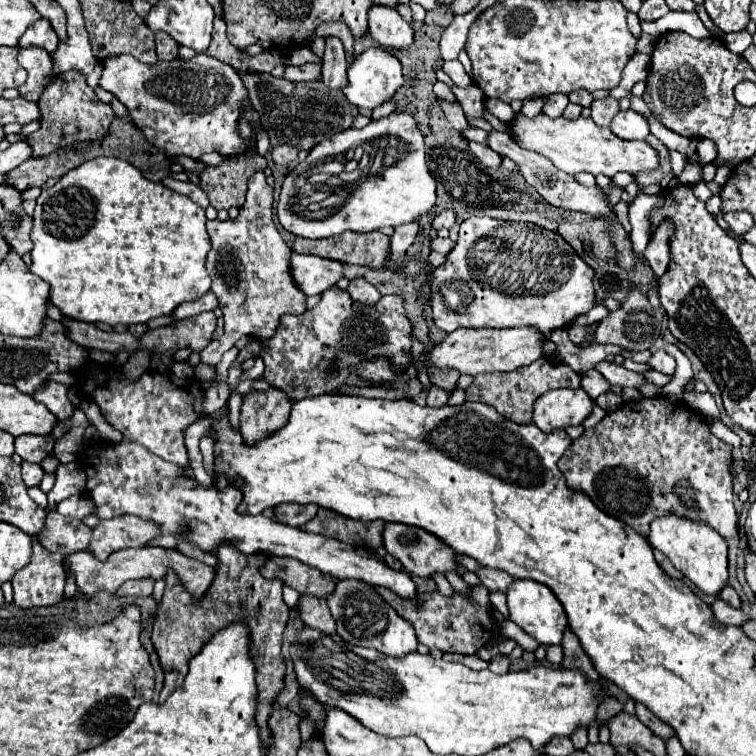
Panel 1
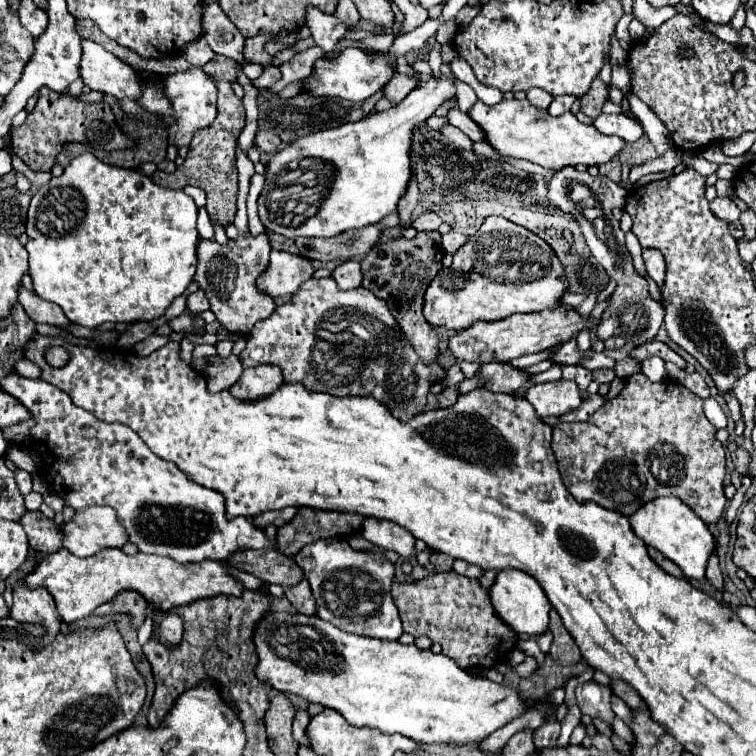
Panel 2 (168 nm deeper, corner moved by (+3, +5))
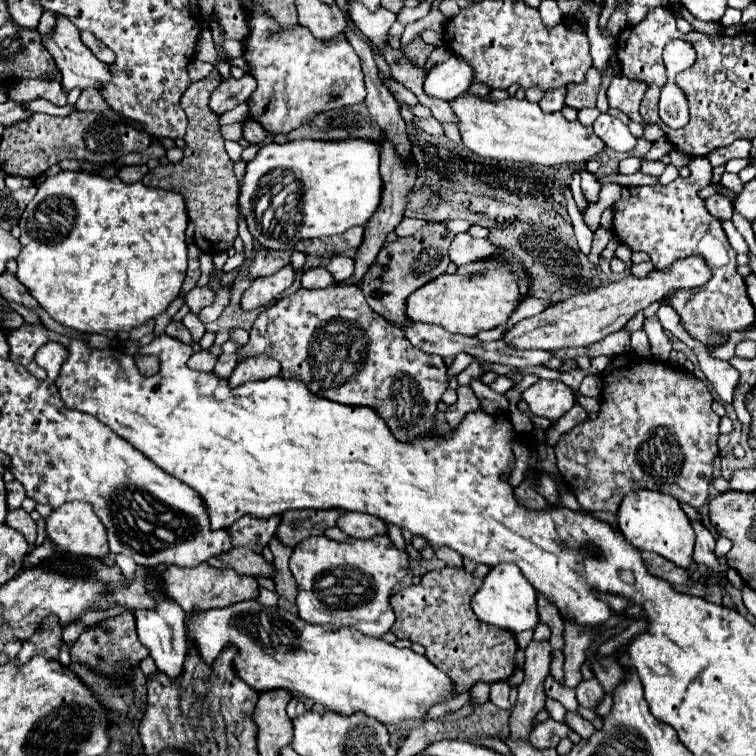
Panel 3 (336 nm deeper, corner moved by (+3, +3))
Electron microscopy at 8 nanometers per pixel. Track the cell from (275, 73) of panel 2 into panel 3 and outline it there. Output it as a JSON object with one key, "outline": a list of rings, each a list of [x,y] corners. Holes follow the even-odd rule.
{"outline":[[[244,74],[240,80],[236,80],[236,78],[222,80],[220,88],[210,98],[210,108],[218,114],[224,114],[224,112],[236,108],[238,104],[246,102],[254,90],[256,90],[256,78],[248,76],[248,74]]]}

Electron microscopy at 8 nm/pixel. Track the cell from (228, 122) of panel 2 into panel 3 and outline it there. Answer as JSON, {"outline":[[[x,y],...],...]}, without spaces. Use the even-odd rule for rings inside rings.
{"outline":[[[210,72],[206,78],[192,82],[182,94],[182,108],[188,116],[188,132],[184,136],[184,158],[178,164],[160,166],[144,176],[144,184],[152,188],[164,188],[180,192],[188,206],[188,216],[194,222],[194,242],[206,254],[218,254],[232,248],[238,236],[238,180],[234,176],[234,162],[224,150],[224,138],[220,134],[220,116],[210,108],[210,96],[220,86],[222,76]]]}

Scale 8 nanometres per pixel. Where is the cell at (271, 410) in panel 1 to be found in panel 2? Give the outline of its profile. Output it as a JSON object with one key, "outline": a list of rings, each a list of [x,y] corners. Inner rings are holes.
{"outline":[[[256,366],[252,370],[244,368],[242,376],[236,384],[230,386],[230,394],[238,400],[252,400],[260,396],[268,396],[284,384],[282,370],[278,366]]]}

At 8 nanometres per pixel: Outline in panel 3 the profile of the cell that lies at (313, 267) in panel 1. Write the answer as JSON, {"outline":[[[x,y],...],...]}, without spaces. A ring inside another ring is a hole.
{"outline":[[[292,264],[280,268],[272,276],[260,276],[252,282],[252,286],[242,296],[242,308],[254,310],[258,306],[266,306],[272,300],[276,300],[278,294],[288,290],[294,282],[294,268]]]}

